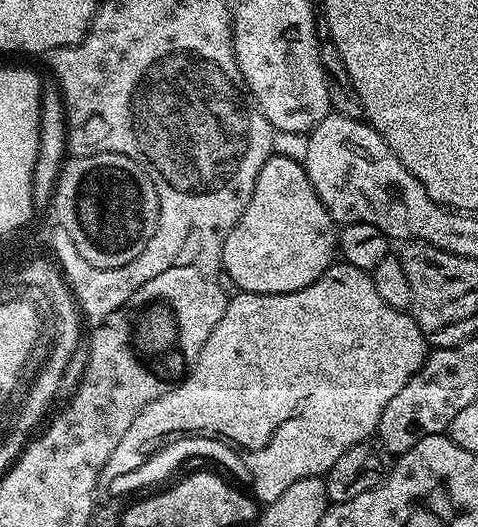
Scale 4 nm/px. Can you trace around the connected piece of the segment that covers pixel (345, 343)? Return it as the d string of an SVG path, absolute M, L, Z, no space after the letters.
M332 263L330 268L323 271L321 278L317 278L317 282L313 282L301 290L282 292L281 294L261 294L260 292L240 290L235 297L228 299L225 314L221 314L221 322L217 322L217 326L209 334L201 354L191 366L191 371L161 398L149 402L145 406L145 410L141 410L141 414L137 414L137 418L133 418L133 426L129 426L129 430L125 430L121 442L117 442L117 450L113 450L113 454L109 454L109 462L105 462L103 467L102 479L107 480L112 477L120 477L121 474L132 473L133 470L144 465L146 460L154 455L168 438L204 436L207 439L215 439L227 444L239 456L242 471L244 473L247 471L255 479L254 499L260 505L268 504L275 501L284 490L289 490L289 486L293 486L293 482L301 482L301 478L326 476L327 471L333 466L333 462L337 462L337 458L341 458L341 454L345 454L345 450L349 450L349 446L362 440L372 439L379 431L381 414L385 410L385 406L389 406L390 400L400 392L401 386L405 386L409 382L411 375L419 371L427 358L428 351L428 342L421 334L415 317L411 315L410 311L389 306L389 302L385 302L385 298L381 298L381 294L377 294L370 275L362 272L359 268L354 268L352 264Z

